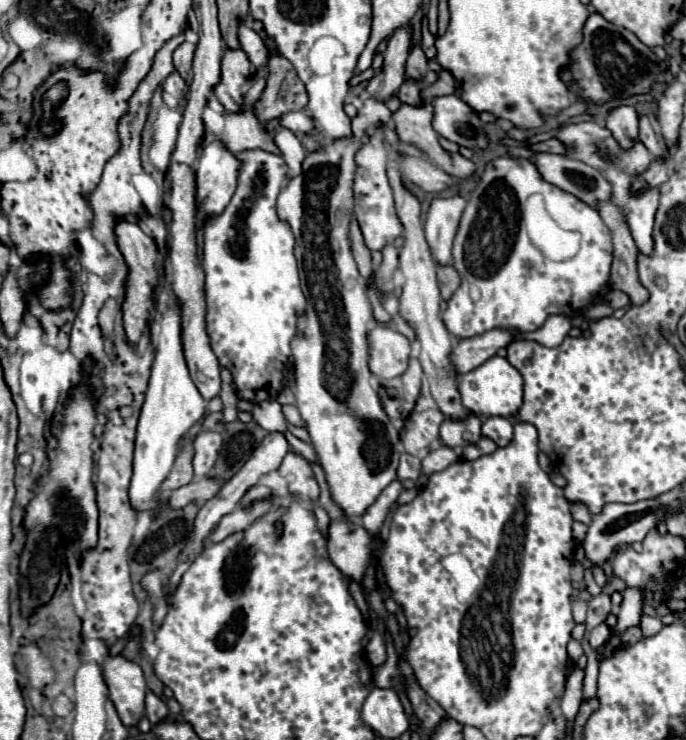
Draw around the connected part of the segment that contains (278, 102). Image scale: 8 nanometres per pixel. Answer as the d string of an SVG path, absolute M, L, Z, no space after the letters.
M271 51L269 55L269 75L267 87L261 101L257 103L257 117L261 121L271 121L289 111L299 111L307 107L307 91L301 79L297 77L289 59L281 53Z

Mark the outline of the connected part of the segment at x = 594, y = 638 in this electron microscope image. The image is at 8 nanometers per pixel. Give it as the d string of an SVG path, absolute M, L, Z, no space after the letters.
M605 623L597 625L597 627L589 633L589 643L591 643L591 647L593 647L595 651L599 651L599 649L607 643L609 635L611 635L611 629L609 629Z

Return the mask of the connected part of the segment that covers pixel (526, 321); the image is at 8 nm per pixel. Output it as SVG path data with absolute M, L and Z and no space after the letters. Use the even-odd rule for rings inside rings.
M499 157L491 161L473 191L471 199L467 201L467 207L463 211L459 231L455 235L453 243L453 267L461 275L461 287L453 293L449 299L447 311L443 315L445 327L455 337L475 337L489 329L501 327L501 329L517 329L521 333L539 329L549 315L561 313L567 317L573 317L575 313L581 313L591 301L599 299L609 291L609 267L611 267L611 231L605 227L603 219L599 217L593 207L585 207L579 199L573 199L573 195L565 195L565 191L553 187L551 183L545 183L537 171L537 167L523 157ZM541 193L545 197L545 203L549 203L551 217L569 231L581 233L581 249L579 253L569 261L551 261L539 251L527 237L525 227L521 227L521 205L527 201L529 195Z

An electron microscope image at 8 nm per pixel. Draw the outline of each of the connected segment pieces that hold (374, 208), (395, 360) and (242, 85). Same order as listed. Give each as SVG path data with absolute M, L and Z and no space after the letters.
M369 137L369 141L363 143L355 155L355 163L357 163L357 179L353 185L355 219L363 231L365 243L371 251L383 251L385 245L393 243L403 233L403 225L397 217L395 203L393 203L393 189L387 179L387 159L389 159L387 147L377 137Z
M377 325L369 333L369 367L379 379L393 379L407 371L409 339L397 329Z
M225 49L221 61L221 83L213 91L229 113L241 113L245 109L243 93L247 91L251 79L251 63L245 51Z

